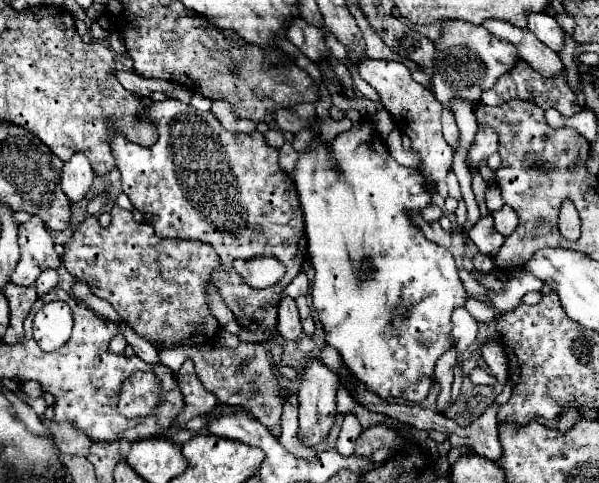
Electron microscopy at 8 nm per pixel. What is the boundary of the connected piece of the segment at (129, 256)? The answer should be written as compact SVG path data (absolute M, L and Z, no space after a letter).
M114 205L114 207L110 209L110 213L112 213L112 223L110 223L110 227L106 227L106 229L100 227L100 223L98 223L98 219L96 219L94 215L88 217L84 223L80 223L80 227L74 231L72 239L64 245L64 255L62 255L62 259L64 259L66 269L68 269L76 279L86 281L86 283L90 285L90 289L92 289L94 295L98 295L100 299L106 299L106 301L116 309L116 313L118 313L122 319L126 319L126 321L136 329L136 333L138 333L140 337L144 337L146 341L150 341L156 349L182 347L182 345L188 347L186 343L192 341L192 339L200 339L204 345L206 345L206 343L212 343L214 337L216 337L218 331L220 331L220 323L214 319L214 315L212 315L212 311L210 311L210 307L208 307L208 297L206 297L206 285L208 285L208 281L210 281L210 275L212 275L214 269L218 269L218 253L214 253L214 247L210 247L208 243L198 243L196 239L158 239L158 237L154 235L154 229L150 229L148 223L136 223L136 221L132 219L132 213L126 211L126 209L122 209L122 207L118 207L118 205Z

